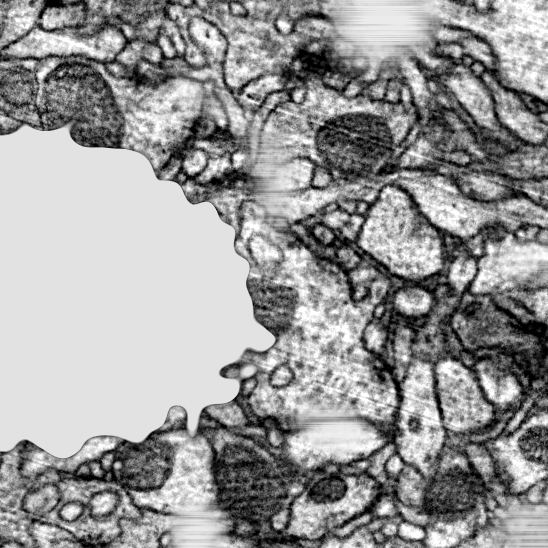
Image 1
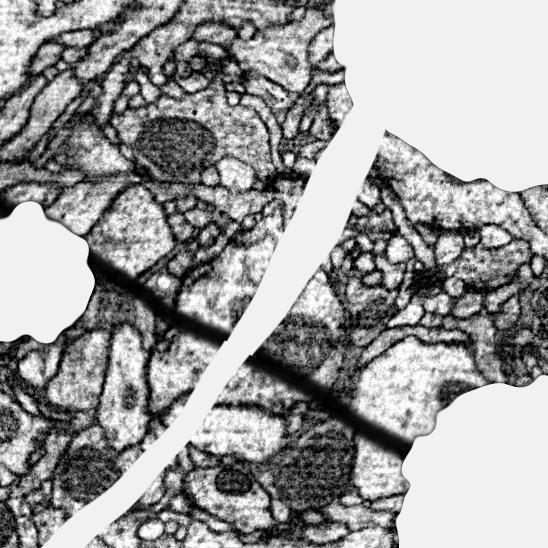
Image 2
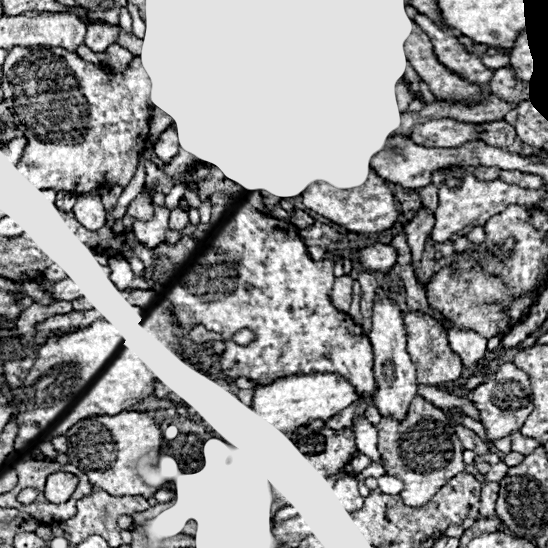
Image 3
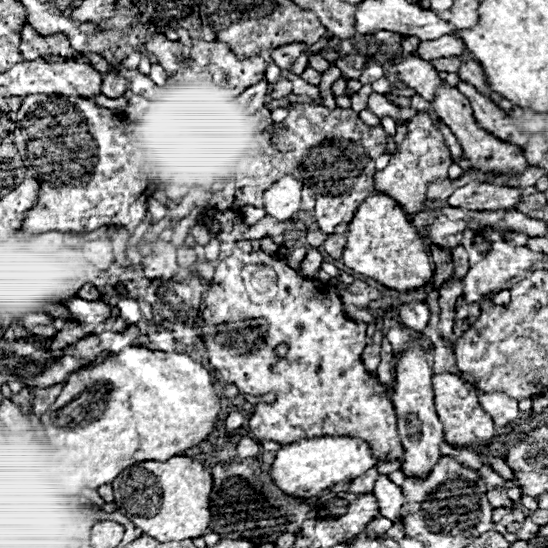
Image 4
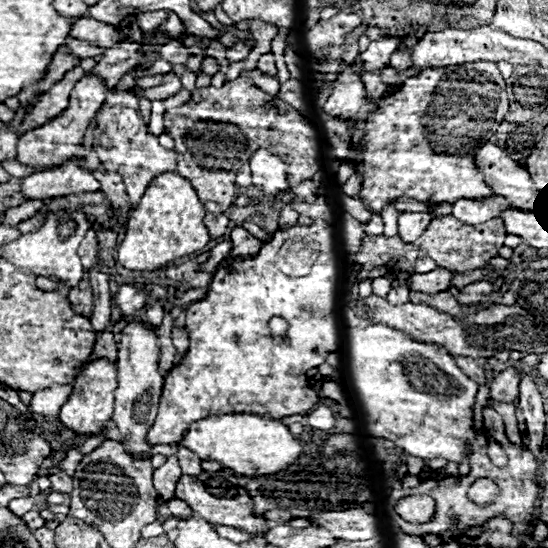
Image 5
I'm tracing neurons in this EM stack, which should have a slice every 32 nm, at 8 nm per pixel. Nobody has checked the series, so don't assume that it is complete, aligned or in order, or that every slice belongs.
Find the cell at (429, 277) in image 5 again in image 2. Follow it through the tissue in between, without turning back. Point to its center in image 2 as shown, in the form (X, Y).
(440, 303)

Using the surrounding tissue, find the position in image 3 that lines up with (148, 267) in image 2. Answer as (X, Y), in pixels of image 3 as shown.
(328, 219)

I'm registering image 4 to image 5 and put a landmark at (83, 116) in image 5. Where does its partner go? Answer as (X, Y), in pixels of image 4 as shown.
(460, 131)

